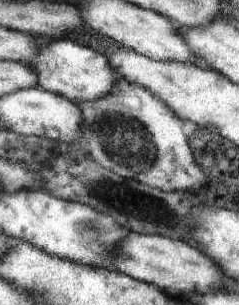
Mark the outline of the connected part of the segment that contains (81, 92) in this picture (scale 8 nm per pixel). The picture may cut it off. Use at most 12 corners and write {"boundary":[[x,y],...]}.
{"boundary":[[43,40],[40,83],[78,104],[107,98],[123,77],[106,54]]}

